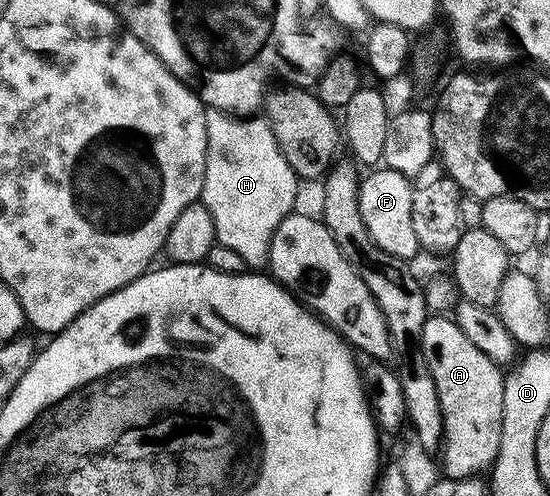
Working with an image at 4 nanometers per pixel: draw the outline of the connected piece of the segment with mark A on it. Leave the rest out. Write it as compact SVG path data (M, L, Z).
M447 314L428 315L421 346L425 362L435 379L437 398L443 411L443 442L441 445L441 472L448 480L469 480L480 475L479 471L490 469L495 463L501 446L501 402L503 401L504 369L495 364L481 350L473 346L454 319Z

